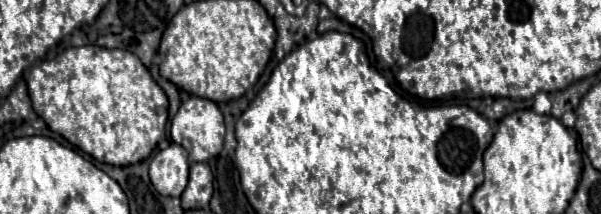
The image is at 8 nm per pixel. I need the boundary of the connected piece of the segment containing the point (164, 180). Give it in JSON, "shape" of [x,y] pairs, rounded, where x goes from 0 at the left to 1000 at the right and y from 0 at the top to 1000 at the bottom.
{"shape":[[[283,668],[250,762],[250,846],[266,911],[300,921],[313,855],[313,734],[300,678]]]}

